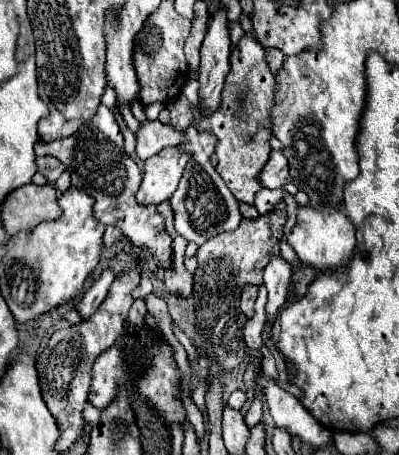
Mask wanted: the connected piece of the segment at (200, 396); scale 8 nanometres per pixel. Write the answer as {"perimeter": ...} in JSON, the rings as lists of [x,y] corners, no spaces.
{"perimeter":[[[199,382],[195,391],[192,392],[192,399],[194,403],[198,406],[204,415],[206,414],[205,393],[207,391],[207,388],[207,383]]]}

